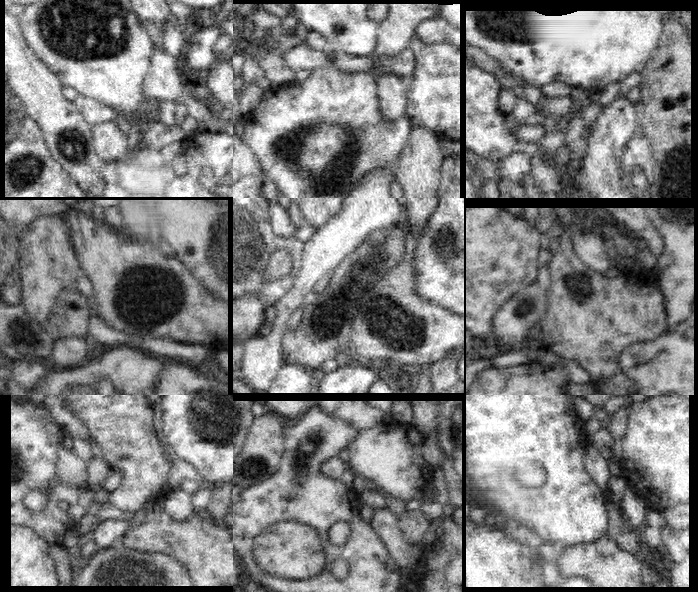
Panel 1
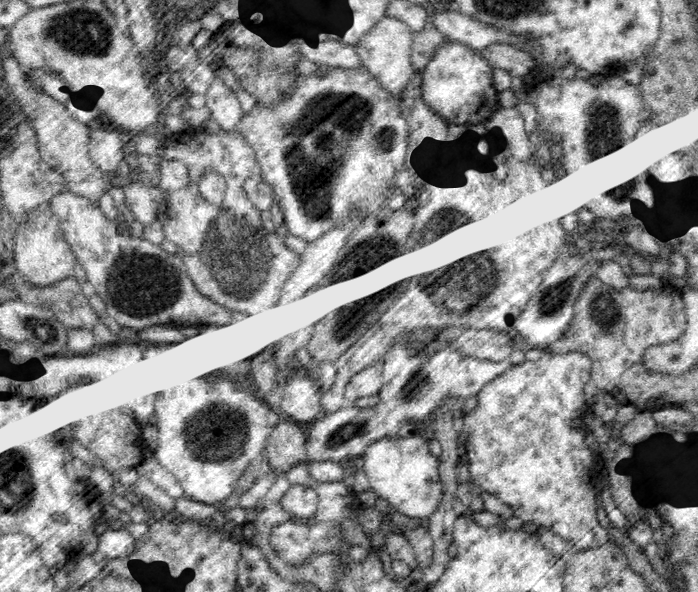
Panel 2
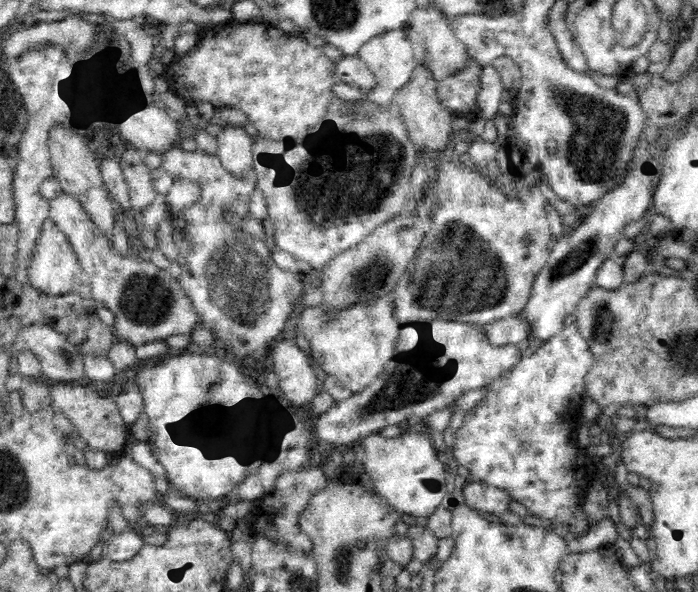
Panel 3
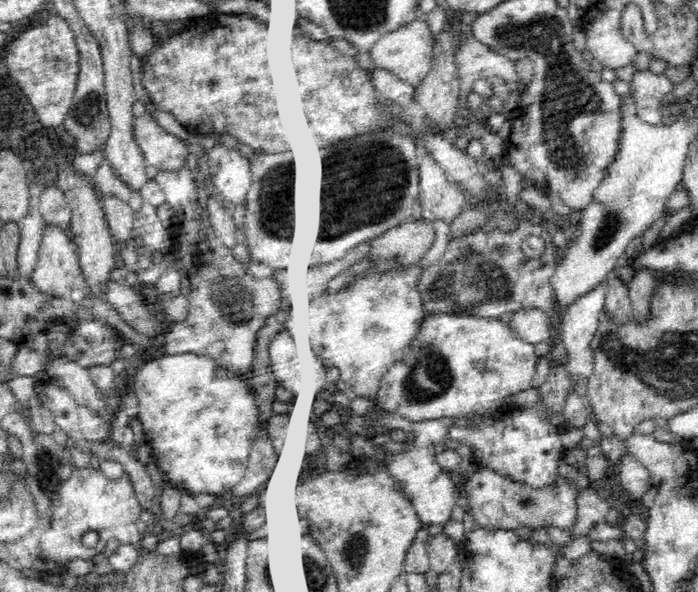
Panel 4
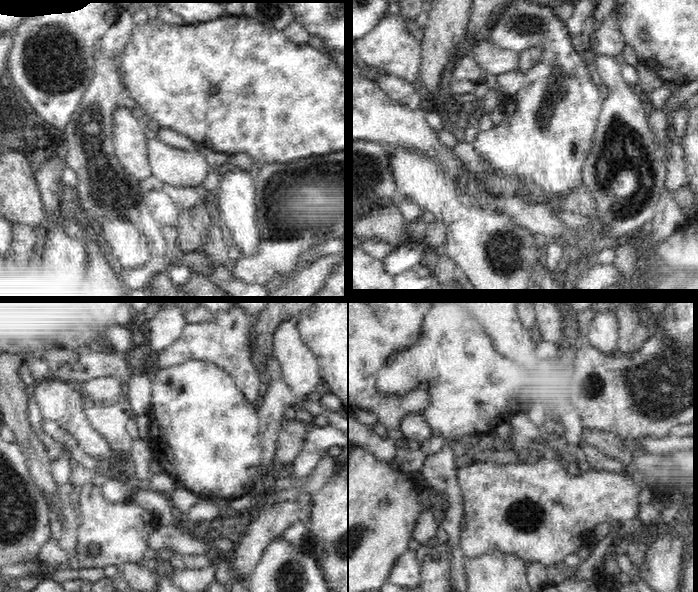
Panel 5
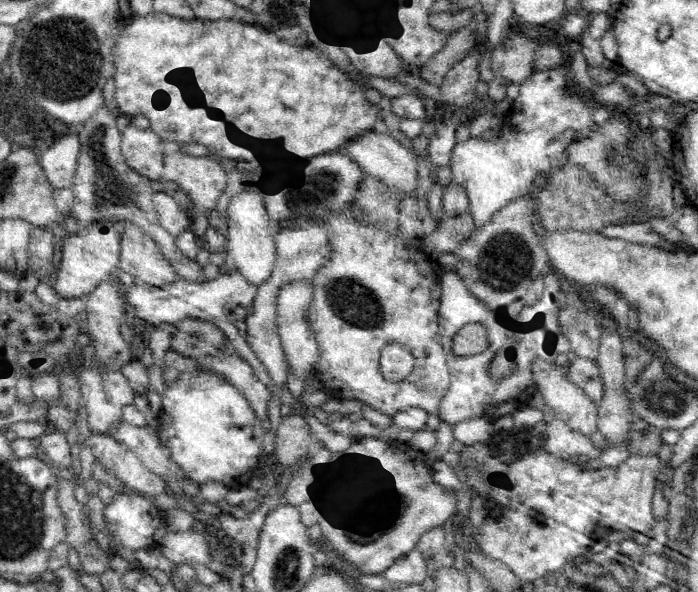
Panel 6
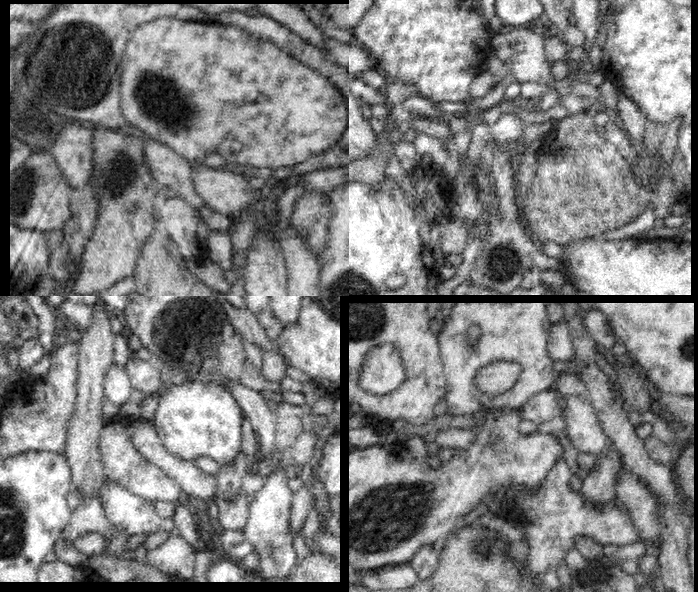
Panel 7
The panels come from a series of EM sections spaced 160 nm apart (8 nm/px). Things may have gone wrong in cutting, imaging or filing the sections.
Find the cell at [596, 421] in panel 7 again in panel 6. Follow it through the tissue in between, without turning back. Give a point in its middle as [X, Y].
[579, 412]

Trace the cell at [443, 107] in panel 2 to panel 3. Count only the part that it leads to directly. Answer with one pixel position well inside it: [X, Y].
[459, 94]

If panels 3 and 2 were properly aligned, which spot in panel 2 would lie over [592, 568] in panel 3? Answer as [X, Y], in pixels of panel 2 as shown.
[593, 570]

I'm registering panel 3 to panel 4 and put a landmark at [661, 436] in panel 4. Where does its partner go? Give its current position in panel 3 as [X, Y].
[659, 436]

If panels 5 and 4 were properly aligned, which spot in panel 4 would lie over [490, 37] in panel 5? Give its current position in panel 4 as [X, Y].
[500, 44]

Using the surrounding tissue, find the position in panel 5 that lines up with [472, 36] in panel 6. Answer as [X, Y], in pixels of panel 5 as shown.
[476, 29]

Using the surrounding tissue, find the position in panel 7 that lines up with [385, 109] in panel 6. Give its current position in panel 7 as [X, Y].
[378, 108]

